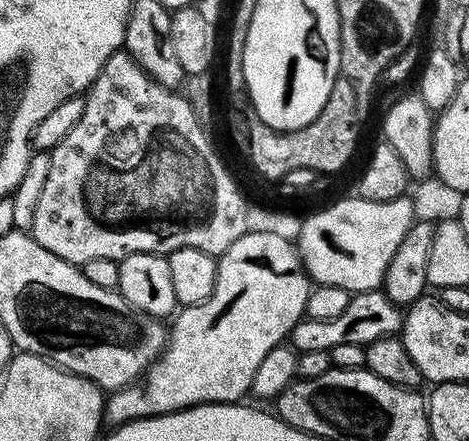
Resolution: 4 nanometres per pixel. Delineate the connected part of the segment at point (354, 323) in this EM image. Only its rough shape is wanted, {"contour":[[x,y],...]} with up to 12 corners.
{"contour":[[382,289],[352,293],[333,320],[304,317],[289,342],[299,354],[337,344],[365,348],[396,337],[404,311]]}

